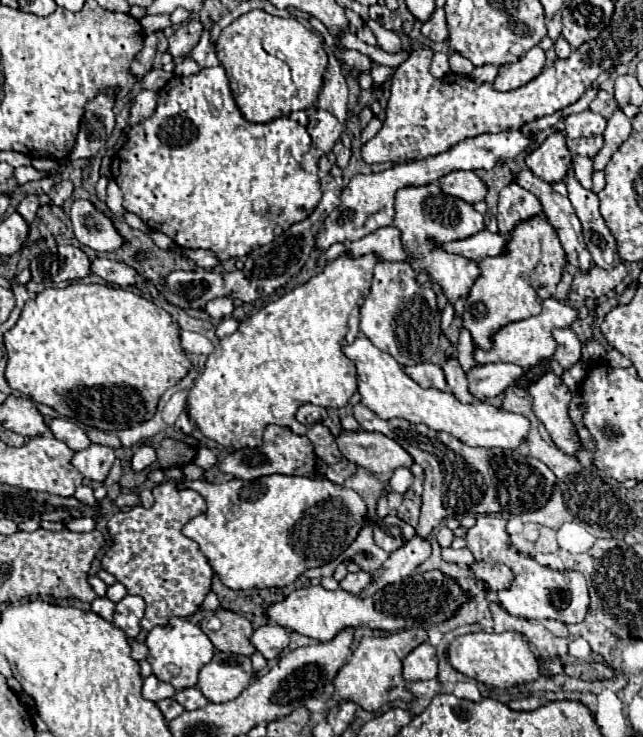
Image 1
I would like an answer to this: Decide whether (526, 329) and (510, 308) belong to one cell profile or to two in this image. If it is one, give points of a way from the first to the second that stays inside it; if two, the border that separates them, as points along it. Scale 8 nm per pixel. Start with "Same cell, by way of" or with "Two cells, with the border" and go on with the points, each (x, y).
Two cells, with the border (495, 334), (495, 332), (498, 332), (503, 326), (507, 326), (507, 324), (526, 320), (531, 316), (540, 314), (542, 304)

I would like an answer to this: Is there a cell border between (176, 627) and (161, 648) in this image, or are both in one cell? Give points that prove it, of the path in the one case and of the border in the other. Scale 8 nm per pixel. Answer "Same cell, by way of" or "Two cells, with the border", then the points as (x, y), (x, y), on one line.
Same cell, by way of (168, 640)

